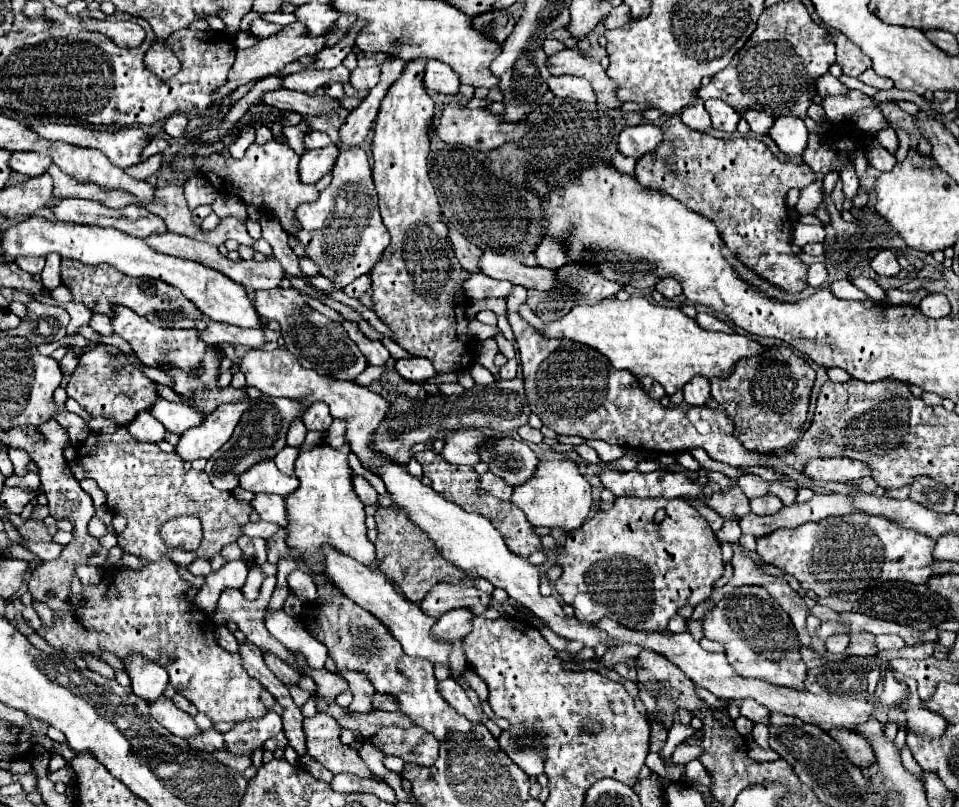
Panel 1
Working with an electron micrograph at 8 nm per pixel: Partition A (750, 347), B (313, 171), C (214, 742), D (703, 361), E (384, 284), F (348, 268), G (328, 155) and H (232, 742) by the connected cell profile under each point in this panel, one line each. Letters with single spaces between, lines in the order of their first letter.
A D
B G
C
E
F
H

